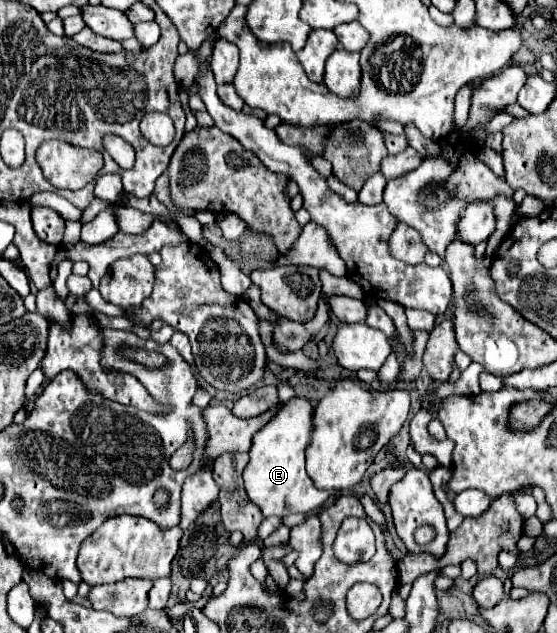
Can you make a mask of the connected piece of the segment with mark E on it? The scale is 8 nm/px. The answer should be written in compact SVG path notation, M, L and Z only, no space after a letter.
M306 397L290 399L278 415L254 435L252 447L248 451L250 461L242 473L246 493L254 505L260 507L264 517L280 517L292 513L310 513L320 509L336 491L318 491L304 469L304 449L310 441L312 429L312 403Z

